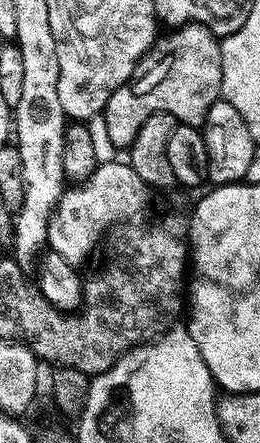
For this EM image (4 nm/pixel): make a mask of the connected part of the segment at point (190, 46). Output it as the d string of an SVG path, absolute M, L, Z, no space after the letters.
M185 24L177 27L169 36L161 35L147 52L136 63L136 69L131 78L127 80L110 98L110 102L104 107L102 119L104 119L104 132L108 140L116 148L127 150L131 148L142 122L150 118L155 112L169 112L176 122L189 124L200 128L208 118L210 106L214 106L216 100L221 99L222 90L222 54L220 53L220 40L208 28L200 24Z

